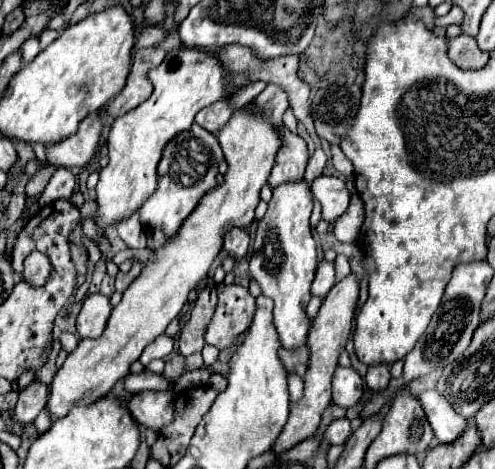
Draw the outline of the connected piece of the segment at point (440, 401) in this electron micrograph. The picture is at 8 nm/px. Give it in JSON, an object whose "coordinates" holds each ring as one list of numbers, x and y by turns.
{"coordinates":[[439,391,419,393,417,401,421,403,425,417,427,417,435,437,439,439,439,443,451,443,467,427,467,419,457,415,455,409,451,407,451,403]]}

